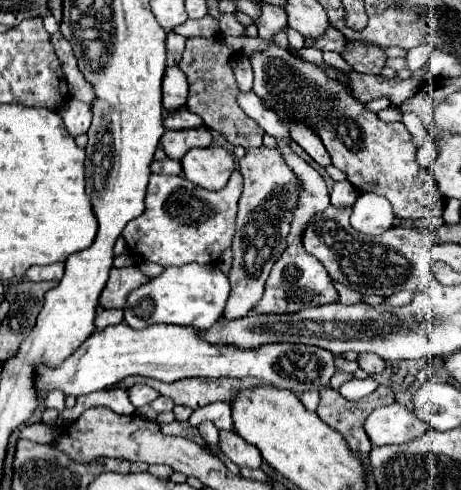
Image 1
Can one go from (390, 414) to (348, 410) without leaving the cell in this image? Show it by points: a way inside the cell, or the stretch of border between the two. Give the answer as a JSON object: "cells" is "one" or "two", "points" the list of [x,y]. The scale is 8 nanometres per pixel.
{"cells":"two","points":[[374,446],[365,431],[365,421],[377,407],[391,405],[391,403],[396,402]]}

